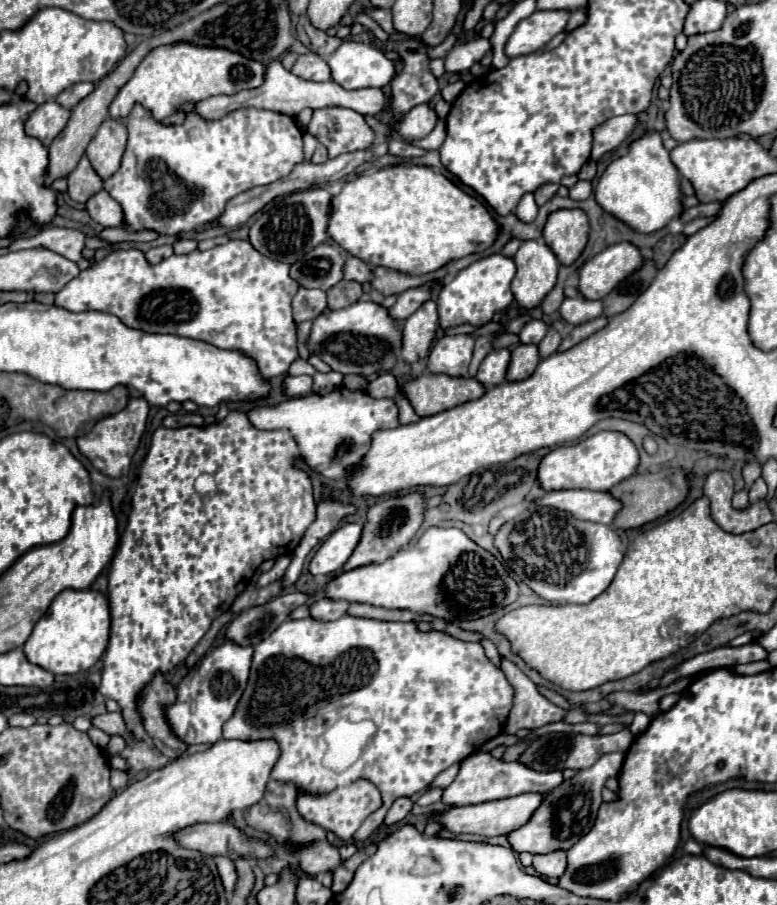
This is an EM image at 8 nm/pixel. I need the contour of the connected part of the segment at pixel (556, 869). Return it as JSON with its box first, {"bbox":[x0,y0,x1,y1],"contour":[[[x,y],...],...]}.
{"bbox":[532,851,566,879],"contour":[[[552,851],[548,855],[536,855],[532,865],[546,879],[560,879],[560,875],[564,875],[566,871],[566,853]]]}

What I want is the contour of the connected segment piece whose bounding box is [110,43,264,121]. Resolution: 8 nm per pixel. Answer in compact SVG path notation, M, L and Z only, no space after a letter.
M174 43L152 49L138 65L132 79L120 89L110 105L110 119L126 119L132 107L140 103L156 121L170 117L188 103L198 103L214 95L236 95L262 83L264 65L226 49L194 47L190 43Z

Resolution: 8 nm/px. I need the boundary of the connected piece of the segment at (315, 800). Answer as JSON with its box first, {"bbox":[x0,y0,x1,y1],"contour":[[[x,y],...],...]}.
{"bbox":[296,779,382,839],"contour":[[[358,779],[346,787],[336,787],[334,791],[330,791],[328,795],[316,795],[312,791],[304,791],[300,789],[298,791],[298,801],[296,801],[296,807],[298,807],[298,813],[310,821],[310,823],[316,823],[320,825],[322,829],[326,831],[334,831],[336,835],[340,835],[342,839],[350,839],[358,827],[364,823],[364,819],[374,813],[378,807],[382,805],[382,799],[380,799],[380,791],[378,787],[368,781],[368,779]]]}

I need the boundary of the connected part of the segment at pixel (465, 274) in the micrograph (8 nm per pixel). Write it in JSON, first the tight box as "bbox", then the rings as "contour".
{"bbox":[438,253,516,327],"contour":[[[502,253],[488,255],[484,259],[478,259],[470,267],[462,269],[454,279],[442,285],[440,295],[438,295],[438,317],[440,325],[446,327],[456,327],[462,323],[472,323],[472,325],[484,325],[492,319],[496,311],[506,311],[512,301],[512,289],[510,283],[516,275],[516,265],[514,259],[504,257]]]}

